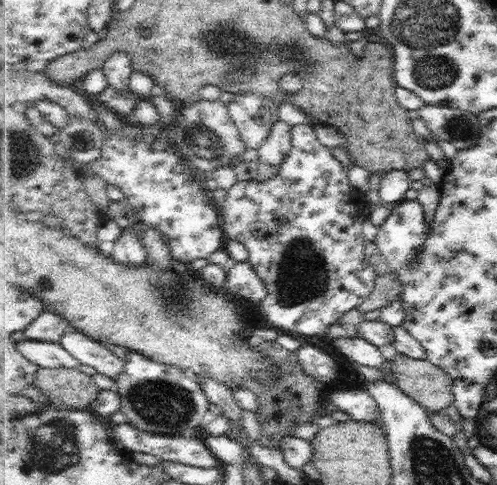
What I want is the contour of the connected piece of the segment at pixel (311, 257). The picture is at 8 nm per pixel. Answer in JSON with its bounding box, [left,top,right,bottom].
[222,124,378,334]

